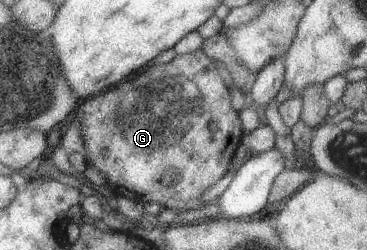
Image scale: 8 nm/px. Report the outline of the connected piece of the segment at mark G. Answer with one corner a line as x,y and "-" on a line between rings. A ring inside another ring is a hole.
197,49
193,52
184,55
175,55
171,61
162,65
156,65
151,62
147,64
145,68
139,71
131,71
131,74
127,76
125,80
119,79
117,84
111,87
107,87
102,92
89,96
83,100
83,104
78,105
77,117
81,118
81,134
82,134
82,149
81,153
85,157
87,165
93,166
99,170
100,174
106,178
108,188
115,194
124,196
131,199
133,202
141,202
145,204
148,202
154,202
160,204
162,207
176,208
179,211
188,211
189,209
198,209
202,207
201,194
207,190
212,184
215,184
219,178
221,178
230,168
230,160
234,156
235,149
240,145
242,139
242,126
238,117
238,112
231,106
229,91
227,86
223,83
223,79
217,73
214,62
201,50
-
209,122
217,122
217,130
210,132
208,128
-
191,156
197,156
201,161
201,164
197,166
181,166
181,168
175,168
177,164
177,158
181,158
181,162
187,162
187,164
195,164
191,162
-
168,167
172,167
176,171
176,179
174,181
164,181
162,174

